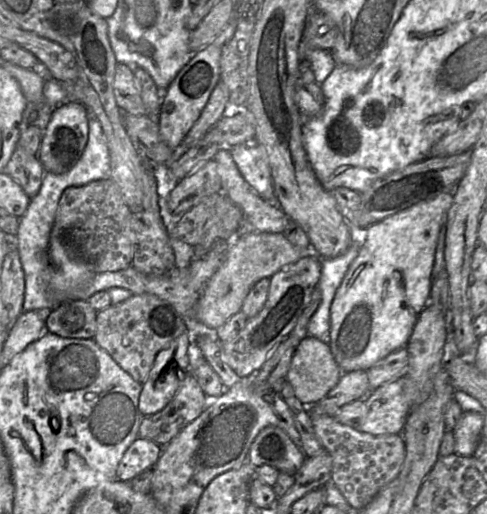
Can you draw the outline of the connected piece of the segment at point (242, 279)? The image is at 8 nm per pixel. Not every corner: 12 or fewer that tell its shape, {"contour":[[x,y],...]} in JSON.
{"contour":[[241,231],[207,281],[196,320],[218,329],[256,282],[310,252]]}

